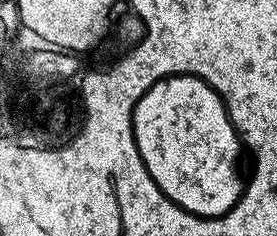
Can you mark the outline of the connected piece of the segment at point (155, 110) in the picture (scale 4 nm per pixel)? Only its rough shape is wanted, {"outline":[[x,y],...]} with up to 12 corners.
{"outline":[[194,74],[132,107],[140,165],[175,205],[240,200],[243,143]]}

